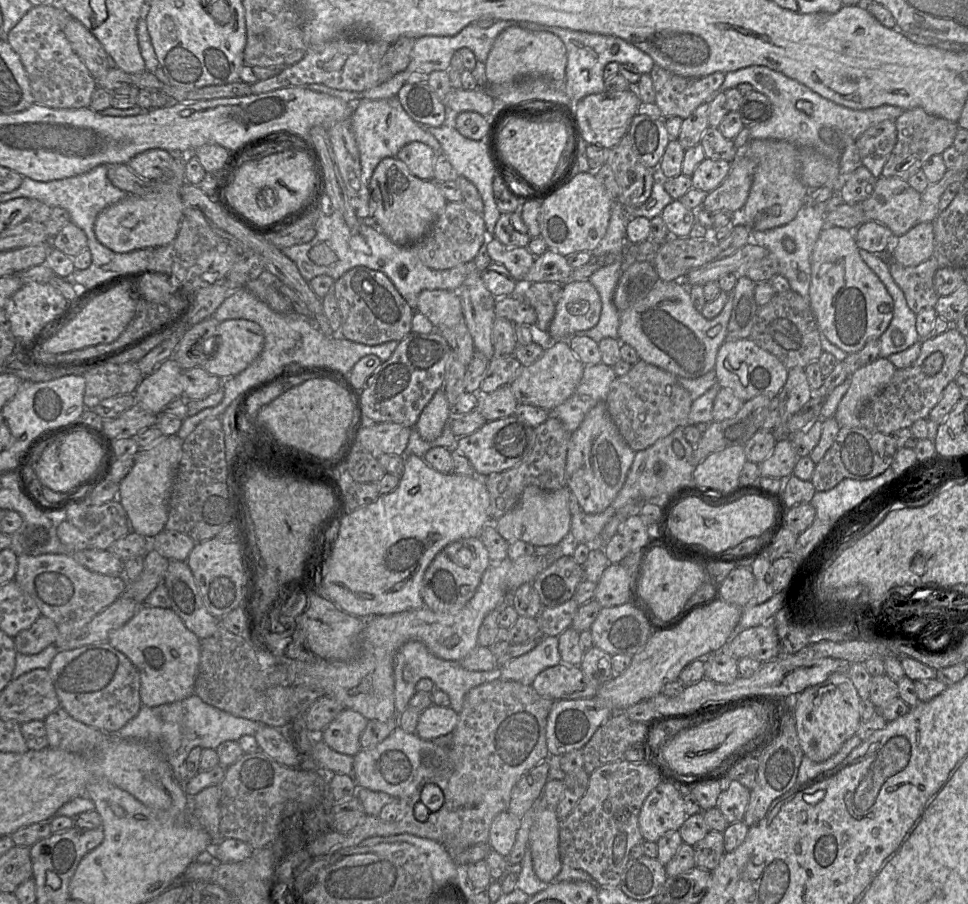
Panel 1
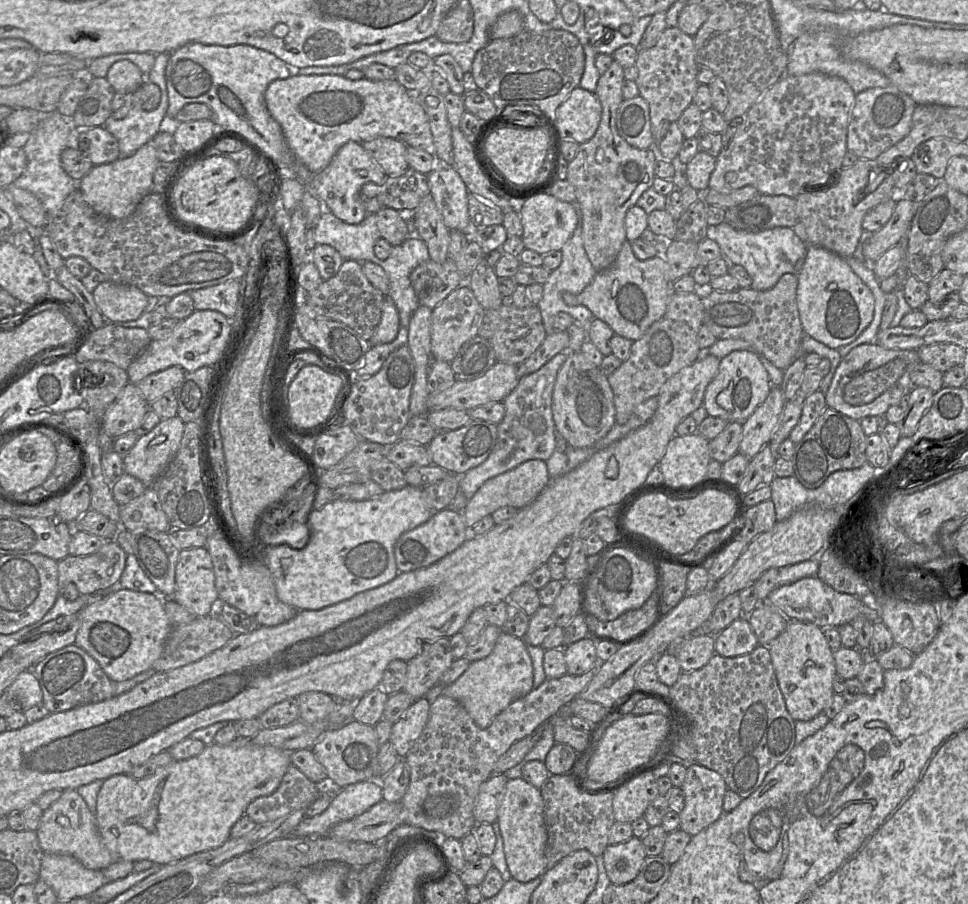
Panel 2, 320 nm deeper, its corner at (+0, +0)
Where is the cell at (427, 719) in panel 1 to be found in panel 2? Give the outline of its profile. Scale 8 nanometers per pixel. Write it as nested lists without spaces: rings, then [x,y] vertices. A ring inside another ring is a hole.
[[[425,697],[417,699],[393,724],[389,741],[399,758],[404,758],[420,737],[428,721],[430,705],[431,703]]]

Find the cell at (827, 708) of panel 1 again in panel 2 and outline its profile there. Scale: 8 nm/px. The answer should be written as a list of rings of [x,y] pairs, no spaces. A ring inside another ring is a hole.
[[[789,620],[785,630],[768,647],[776,678],[791,717],[795,721],[807,721],[822,713],[833,697],[833,681],[837,675],[833,652],[823,629],[812,623]]]

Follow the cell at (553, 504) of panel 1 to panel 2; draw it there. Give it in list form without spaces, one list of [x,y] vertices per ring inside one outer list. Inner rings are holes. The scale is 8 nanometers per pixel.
[[[540,459],[528,460],[509,471],[488,479],[467,501],[462,512],[465,524],[471,529],[483,517],[491,515],[504,506],[524,508],[537,498],[550,480],[547,464]]]

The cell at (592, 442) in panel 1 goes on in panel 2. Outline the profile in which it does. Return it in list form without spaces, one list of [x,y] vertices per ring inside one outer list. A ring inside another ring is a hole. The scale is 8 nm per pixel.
[[[570,352],[559,369],[552,394],[556,431],[574,448],[593,447],[616,423],[613,392],[599,367],[580,352]]]

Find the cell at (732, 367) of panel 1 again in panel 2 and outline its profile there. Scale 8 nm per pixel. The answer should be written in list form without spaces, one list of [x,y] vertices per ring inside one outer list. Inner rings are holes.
[[[735,350],[720,360],[716,377],[706,387],[703,406],[710,416],[743,424],[765,401],[771,388],[769,374],[759,355],[750,350]]]

